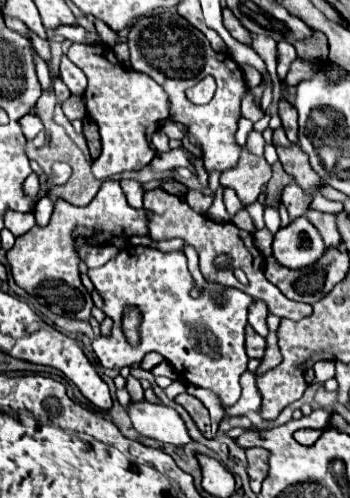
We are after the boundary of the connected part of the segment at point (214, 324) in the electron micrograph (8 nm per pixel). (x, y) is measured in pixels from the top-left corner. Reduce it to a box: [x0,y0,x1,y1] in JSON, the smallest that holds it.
[89,246,255,408]

